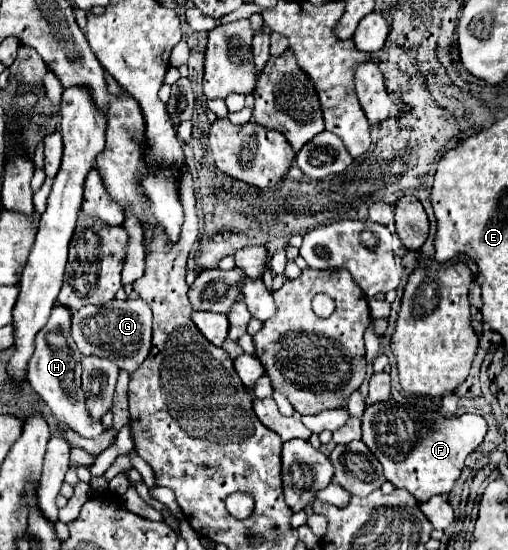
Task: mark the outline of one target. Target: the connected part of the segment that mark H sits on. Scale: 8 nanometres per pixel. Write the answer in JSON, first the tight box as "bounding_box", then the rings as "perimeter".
{"bounding_box":[27,305,107,439],"perimeter":[[[55,305],[47,325],[37,333],[35,353],[27,367],[27,381],[35,389],[35,393],[47,403],[49,413],[55,421],[65,423],[69,429],[79,433],[81,437],[95,439],[107,431],[101,421],[91,419],[91,413],[85,405],[85,395],[81,387],[81,353],[71,337],[71,309],[63,305]]]}

